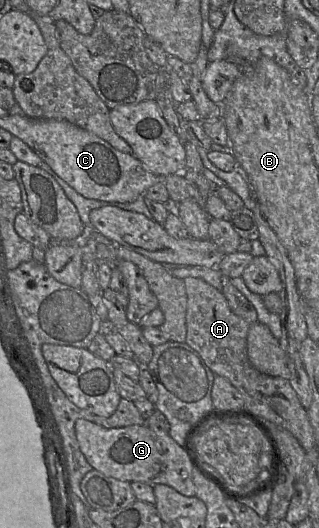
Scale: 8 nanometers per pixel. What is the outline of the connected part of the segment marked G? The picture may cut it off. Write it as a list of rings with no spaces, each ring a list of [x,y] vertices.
[[[85,419],[76,420],[75,434],[80,450],[94,470],[120,481],[164,484],[184,496],[196,496],[192,472],[197,468],[184,444],[178,445],[168,434],[157,434],[147,425],[107,429]]]

